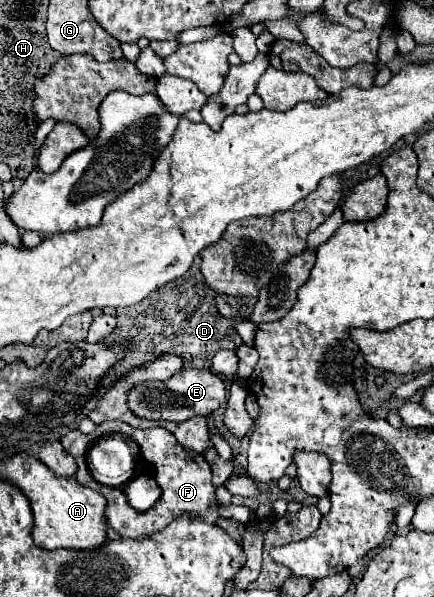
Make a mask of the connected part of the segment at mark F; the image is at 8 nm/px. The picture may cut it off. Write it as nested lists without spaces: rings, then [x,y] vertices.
[[[105,421],[101,425],[95,427],[95,431],[99,431],[101,435],[111,435],[111,433],[121,433],[121,435],[127,435],[131,439],[137,441],[137,445],[141,447],[141,453],[143,457],[153,463],[155,467],[155,477],[157,477],[157,483],[161,487],[161,499],[155,503],[155,507],[151,507],[149,511],[143,511],[139,513],[137,509],[133,509],[129,503],[127,503],[127,497],[119,491],[119,489],[109,489],[107,485],[97,485],[97,481],[93,481],[89,469],[87,469],[87,449],[91,445],[93,435],[84,435],[81,431],[69,431],[63,439],[61,439],[61,445],[63,449],[75,459],[77,463],[77,473],[75,473],[75,479],[101,493],[105,499],[107,499],[107,507],[105,507],[105,517],[107,521],[111,523],[111,527],[121,535],[121,537],[127,537],[127,539],[137,539],[141,535],[153,535],[155,531],[161,531],[165,529],[173,519],[181,517],[183,513],[195,513],[195,515],[205,515],[207,509],[217,501],[215,497],[215,487],[211,483],[211,469],[209,469],[209,463],[203,455],[199,453],[193,453],[193,451],[187,451],[185,447],[181,447],[177,443],[177,439],[163,427],[153,427],[153,429],[135,429],[131,425],[125,425],[121,421]]]

